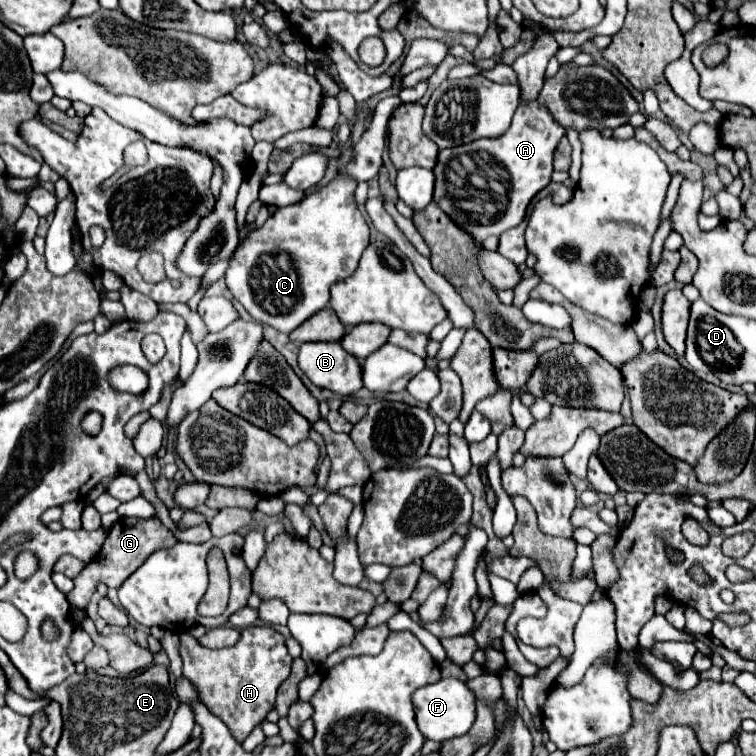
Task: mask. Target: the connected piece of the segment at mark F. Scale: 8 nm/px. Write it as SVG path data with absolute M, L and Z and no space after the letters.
M441 678L435 684L423 686L417 692L413 692L411 700L413 700L417 728L427 740L443 742L453 736L461 736L471 728L471 724L475 720L475 696L465 686L465 682L461 682L457 678Z

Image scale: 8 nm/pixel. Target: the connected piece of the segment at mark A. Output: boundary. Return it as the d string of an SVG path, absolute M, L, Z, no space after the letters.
M539 102L519 104L509 130L503 136L483 140L483 152L487 152L493 160L497 160L497 164L505 168L503 172L507 172L507 180L503 182L505 188L501 192L501 202L499 202L501 212L485 216L485 210L461 210L459 188L449 188L449 180L445 180L445 166L449 164L451 158L465 154L465 146L453 148L453 150L443 150L439 154L439 162L433 168L433 172L435 172L433 200L459 228L469 232L469 236L473 236L473 240L477 240L477 244L481 244L487 236L501 236L505 230L521 224L531 198L551 182L553 152L563 134L565 134L565 128L561 124L557 124L557 120L553 120L549 108L545 108Z

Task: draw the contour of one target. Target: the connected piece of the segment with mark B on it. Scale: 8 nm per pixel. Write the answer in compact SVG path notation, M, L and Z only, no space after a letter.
M307 342L299 346L299 368L323 390L349 396L363 388L361 364L339 342Z

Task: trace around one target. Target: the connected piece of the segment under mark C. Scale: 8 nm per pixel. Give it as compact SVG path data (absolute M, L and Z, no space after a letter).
M339 174L325 188L321 188L311 196L305 196L301 202L285 208L277 208L263 226L247 234L247 238L241 242L241 246L235 250L229 262L225 280L233 298L237 298L253 318L273 326L277 332L289 334L309 316L313 316L315 312L327 306L331 284L353 274L361 258L361 252L369 244L369 226L353 200L355 186L357 182Z

